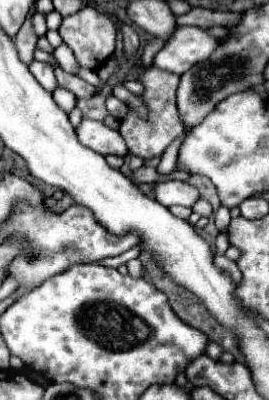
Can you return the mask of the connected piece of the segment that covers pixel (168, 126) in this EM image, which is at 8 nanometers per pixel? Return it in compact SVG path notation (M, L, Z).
M148 68L148 70L144 70L140 80L146 86L142 96L144 96L148 108L150 108L150 118L142 120L134 112L130 112L126 116L126 120L120 122L120 134L126 140L126 146L128 146L128 150L132 154L150 160L150 158L160 156L172 140L176 140L178 136L182 136L186 132L186 126L184 126L184 122L180 118L178 108L176 108L176 88L178 88L180 76L178 74L170 74L168 70Z

